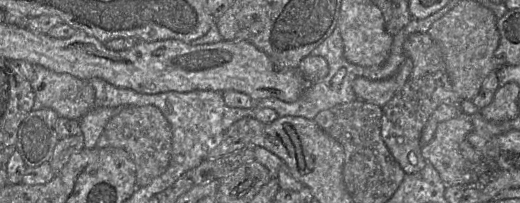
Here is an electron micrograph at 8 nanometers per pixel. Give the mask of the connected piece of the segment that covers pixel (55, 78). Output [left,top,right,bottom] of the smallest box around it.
[30,65,95,120]

